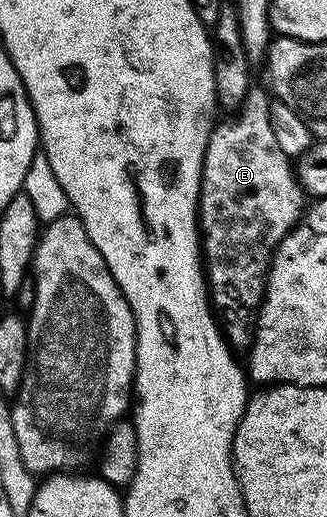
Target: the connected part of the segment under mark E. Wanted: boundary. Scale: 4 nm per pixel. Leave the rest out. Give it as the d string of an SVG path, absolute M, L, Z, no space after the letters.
M249 94L236 112L237 123L218 122L214 126L201 166L197 222L205 282L211 306L233 349L248 348L253 314L265 296L269 260L307 207L294 164L275 141L269 120L271 99L265 95Z

